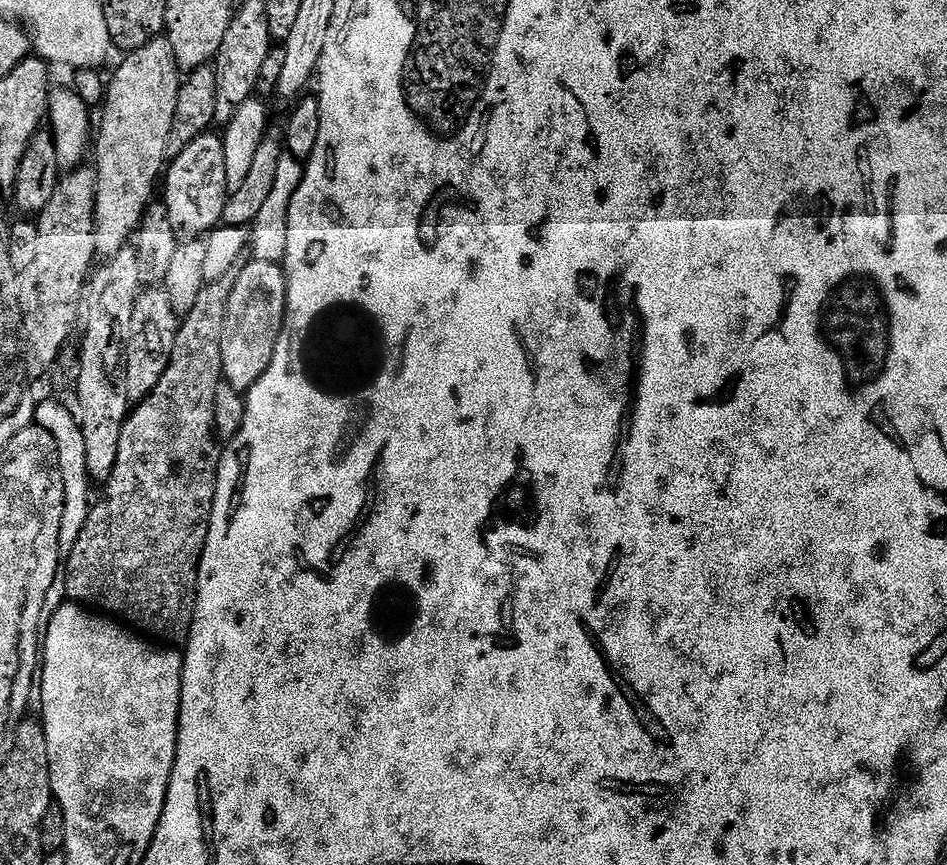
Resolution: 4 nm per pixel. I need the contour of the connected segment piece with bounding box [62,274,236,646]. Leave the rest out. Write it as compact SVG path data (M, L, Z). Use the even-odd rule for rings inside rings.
M229 274L205 283L202 294L198 294L198 298L194 301L194 308L180 320L180 329L176 331L174 350L170 354L166 374L162 374L158 386L154 386L152 393L146 399L139 401L129 411L128 421L122 426L122 438L118 438L118 460L114 462L111 478L103 485L104 497L101 500L99 497L93 503L92 512L86 518L86 526L82 526L82 534L78 534L78 542L74 542L74 550L67 556L66 567L62 572L64 591L69 601L81 606L91 606L93 609L131 626L137 633L143 634L153 641L163 642L168 646L187 645L188 634L192 631L192 618L196 614L198 570L208 537L208 524L212 520L212 507L216 497L216 475L220 469L222 451L214 426L214 390L218 390L218 386L222 383L222 346L220 339L222 338L222 326L226 322L226 306L230 294L234 290L235 281L235 275Z

